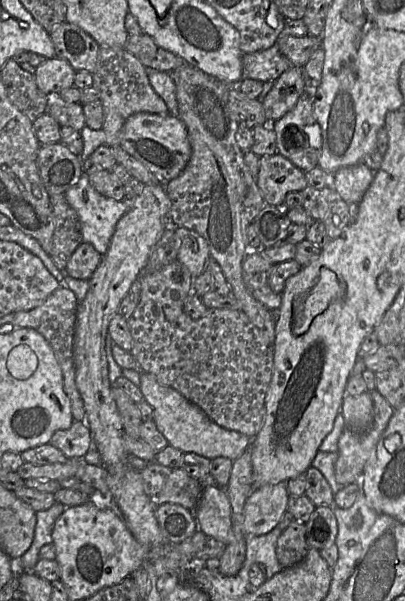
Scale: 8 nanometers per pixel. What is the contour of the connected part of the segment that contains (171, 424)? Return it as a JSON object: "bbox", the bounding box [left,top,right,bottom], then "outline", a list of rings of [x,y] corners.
{"bbox":[140,372,252,461],"outline":[[[141,372],[140,389],[143,398],[153,408],[153,420],[158,430],[165,436],[170,446],[184,453],[196,453],[210,460],[227,457],[233,461],[251,448],[252,438],[218,425],[198,405],[174,388],[159,383],[151,374]]]}

